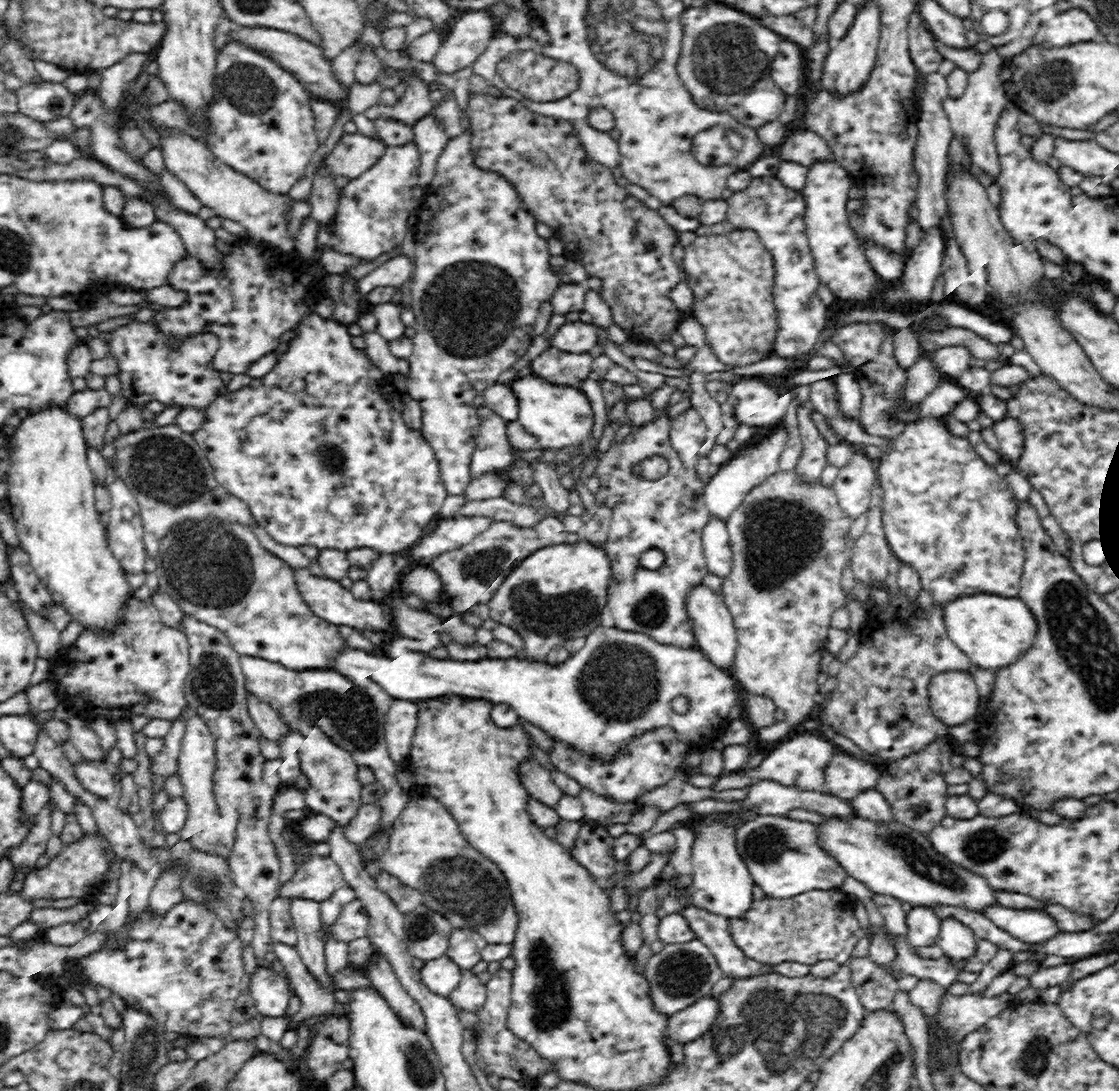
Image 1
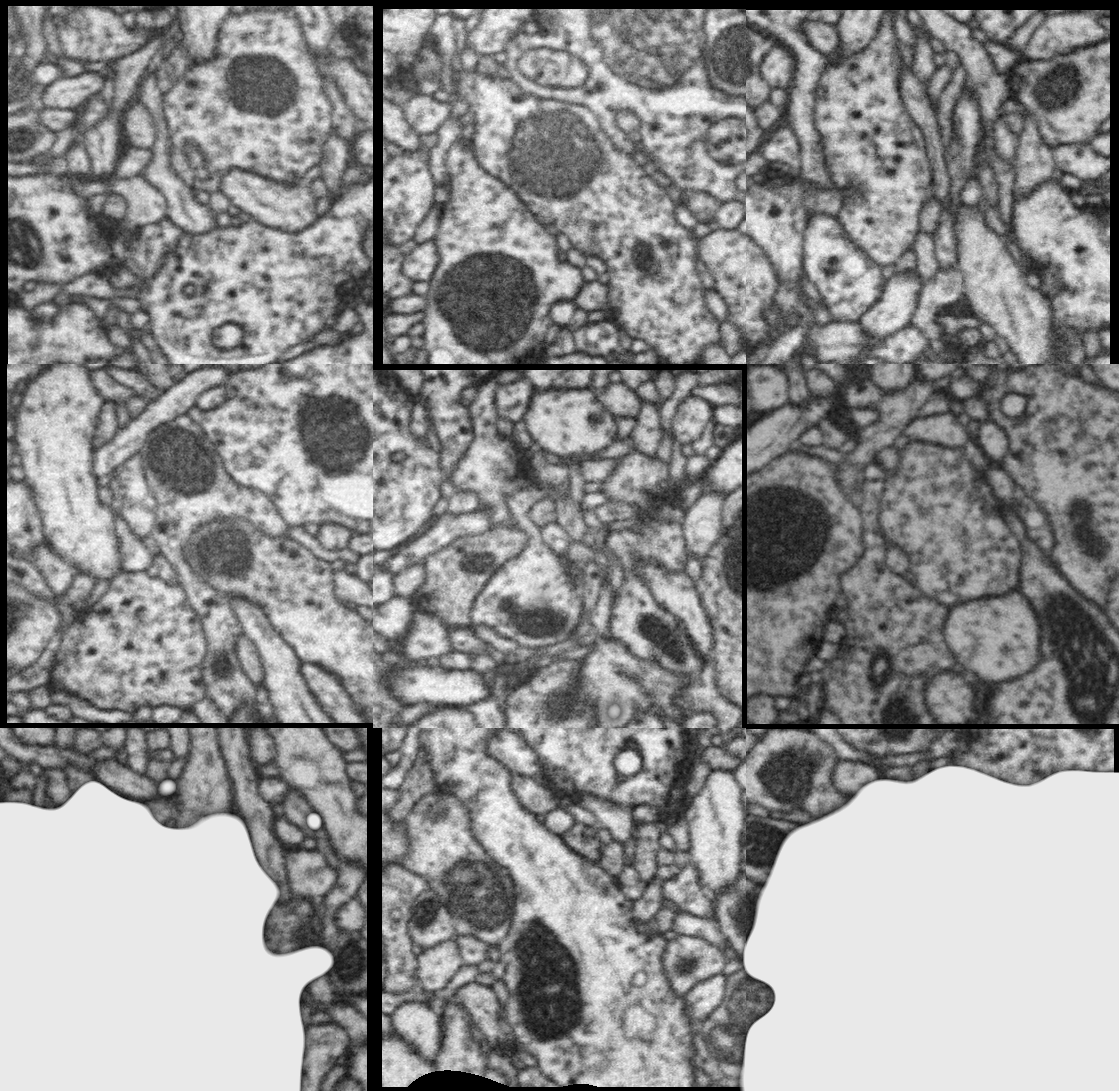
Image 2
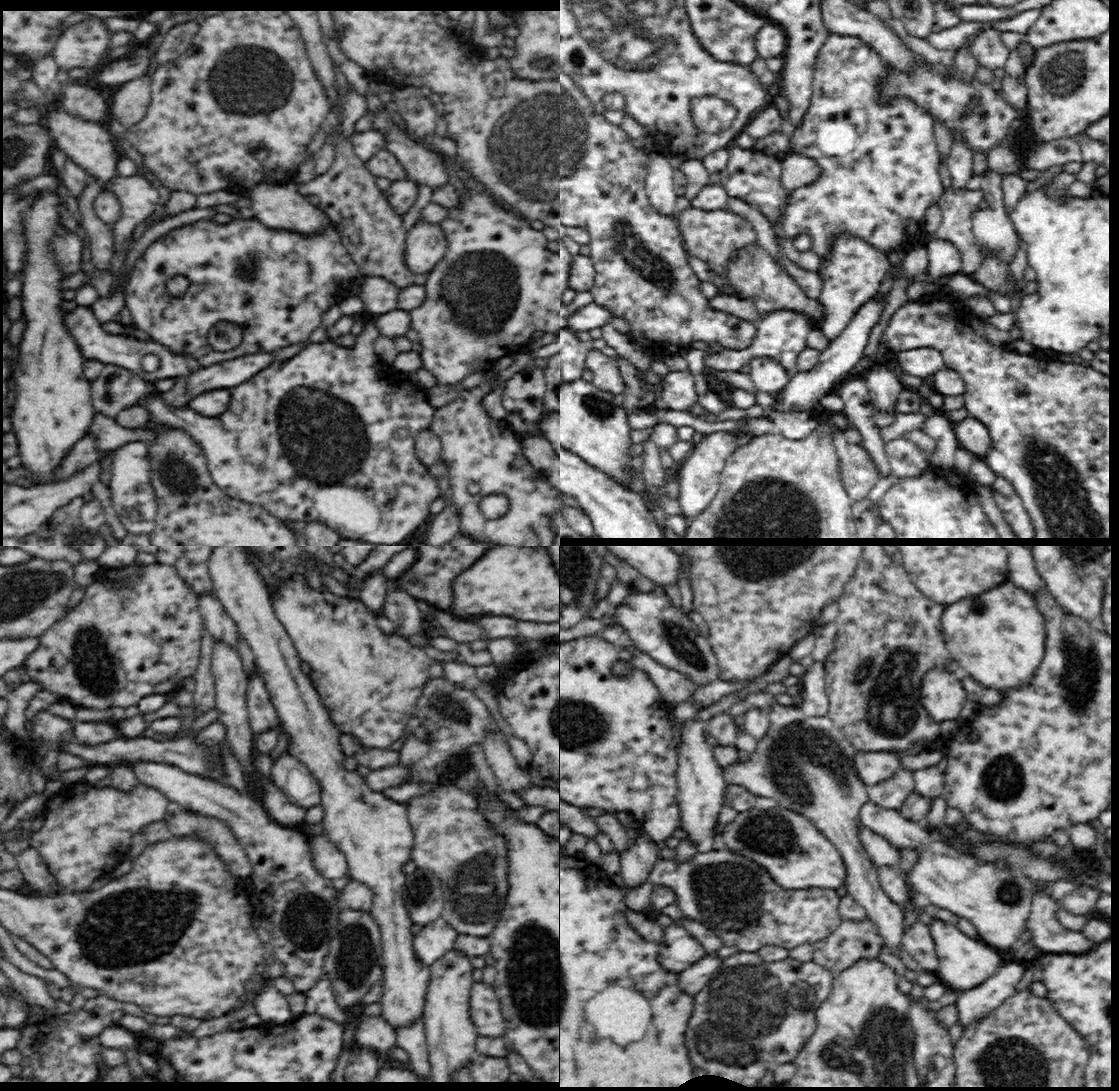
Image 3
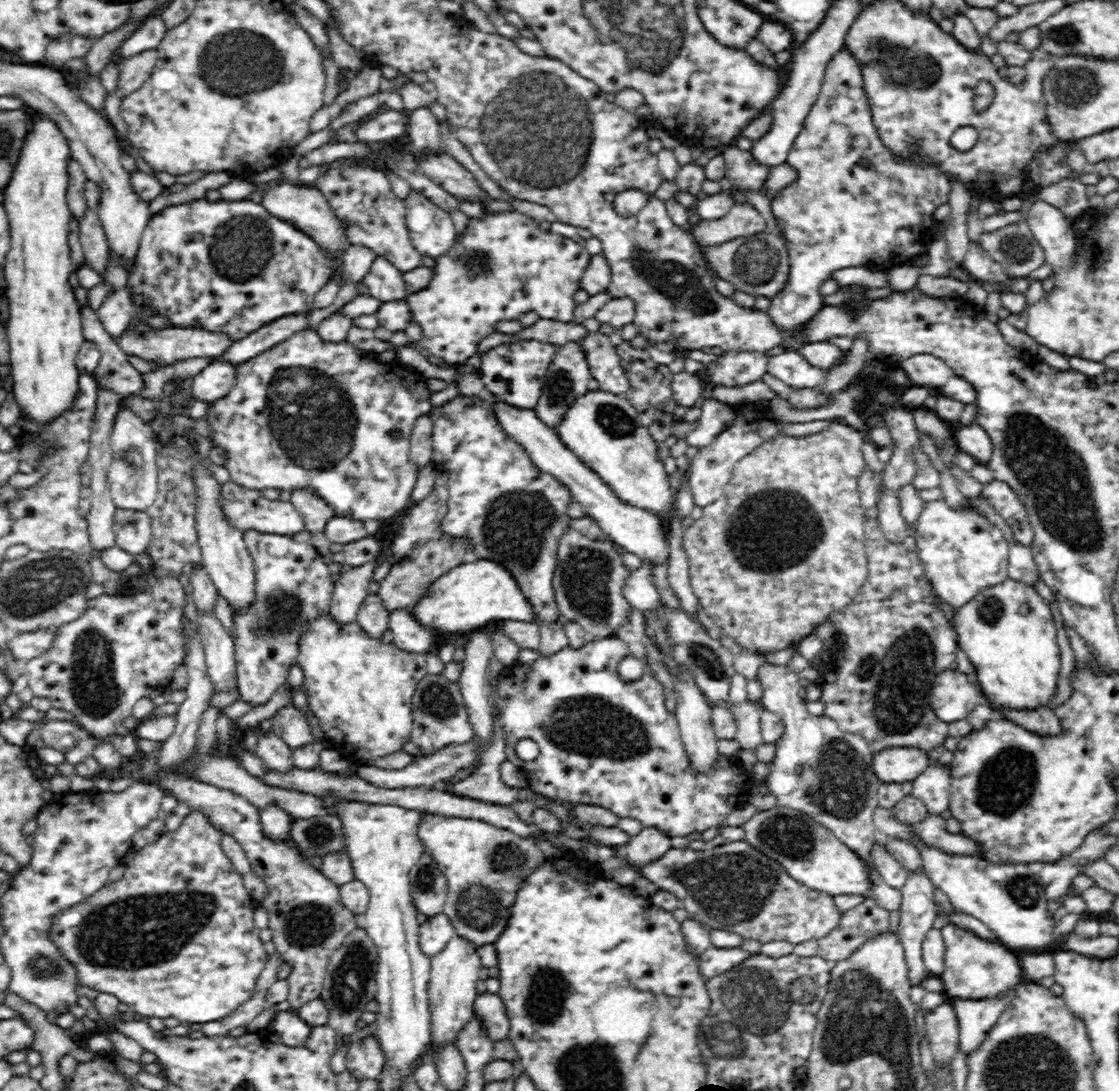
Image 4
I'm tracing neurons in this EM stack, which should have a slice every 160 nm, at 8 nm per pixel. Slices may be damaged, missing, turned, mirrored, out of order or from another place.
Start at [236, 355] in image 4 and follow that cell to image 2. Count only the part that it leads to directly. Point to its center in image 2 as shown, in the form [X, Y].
[183, 395]

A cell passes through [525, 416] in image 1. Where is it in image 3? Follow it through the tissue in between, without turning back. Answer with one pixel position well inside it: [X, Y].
[580, 417]

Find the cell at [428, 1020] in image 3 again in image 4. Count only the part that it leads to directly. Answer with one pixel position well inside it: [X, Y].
[456, 970]

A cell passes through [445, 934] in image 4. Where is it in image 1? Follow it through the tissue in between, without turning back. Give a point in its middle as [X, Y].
[442, 977]

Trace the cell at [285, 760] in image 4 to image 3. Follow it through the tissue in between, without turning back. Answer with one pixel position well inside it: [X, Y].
[297, 782]

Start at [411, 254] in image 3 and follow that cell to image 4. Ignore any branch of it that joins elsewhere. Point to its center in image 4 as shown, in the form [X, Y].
[432, 230]

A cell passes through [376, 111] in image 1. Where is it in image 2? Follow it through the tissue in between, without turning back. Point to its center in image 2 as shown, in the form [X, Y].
[426, 115]

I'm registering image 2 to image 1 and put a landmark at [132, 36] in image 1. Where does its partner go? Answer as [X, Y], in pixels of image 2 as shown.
[147, 37]

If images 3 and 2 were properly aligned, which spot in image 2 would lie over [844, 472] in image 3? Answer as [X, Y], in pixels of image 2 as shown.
[854, 476]

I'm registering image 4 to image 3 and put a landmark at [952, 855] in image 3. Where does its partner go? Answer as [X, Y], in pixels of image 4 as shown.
[960, 860]

